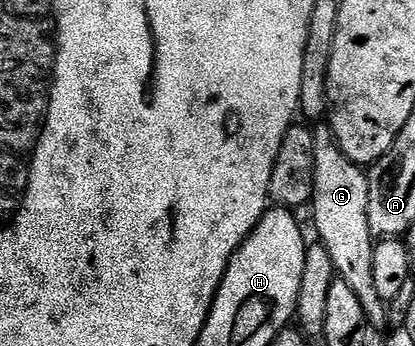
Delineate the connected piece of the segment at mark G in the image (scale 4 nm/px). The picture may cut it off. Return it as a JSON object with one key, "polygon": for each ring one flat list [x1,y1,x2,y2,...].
{"polygon":[[316,128,315,185,313,186,313,223,318,239,332,259,334,272,340,282,355,292,363,307,366,322,373,328,388,326,386,302,376,292,374,277,375,236,370,232,367,221,369,204,369,176,358,164,352,163,337,146,330,128]]}

